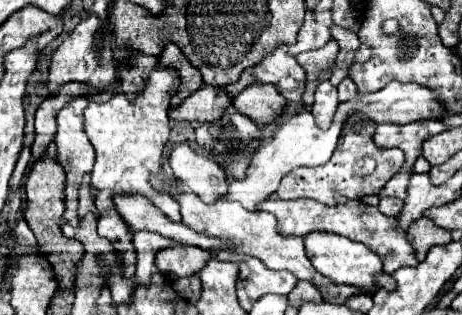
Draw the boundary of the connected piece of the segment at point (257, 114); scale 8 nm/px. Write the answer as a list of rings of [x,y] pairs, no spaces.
[[[253,82],[233,100],[233,106],[241,114],[249,116],[253,122],[263,126],[263,124],[271,124],[275,118],[283,114],[287,100],[271,84]]]

